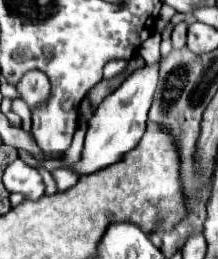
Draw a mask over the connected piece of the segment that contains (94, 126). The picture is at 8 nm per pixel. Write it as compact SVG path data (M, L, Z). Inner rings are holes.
M160 61L153 65L145 65L144 68L136 70L132 76L128 76L120 88L116 88L110 96L104 98L104 102L98 106L94 116L88 122L86 142L82 150L82 158L76 164L64 164L54 162L54 168L66 168L72 170L78 178L86 174L94 174L102 168L108 168L122 160L126 152L130 152L138 140L142 138L142 132L146 130L146 116L152 104L152 96L156 90L156 82L159 80Z

